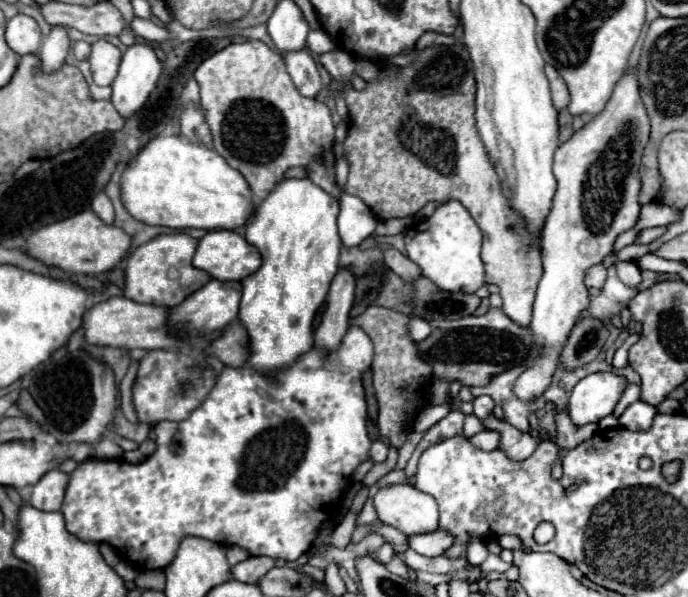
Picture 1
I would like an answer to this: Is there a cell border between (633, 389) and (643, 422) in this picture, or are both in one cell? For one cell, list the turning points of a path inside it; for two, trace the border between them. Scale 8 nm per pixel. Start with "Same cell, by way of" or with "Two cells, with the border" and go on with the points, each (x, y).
Two cells, with the border (618, 419), (630, 404), (633, 404), (634, 402), (637, 402), (640, 399)

